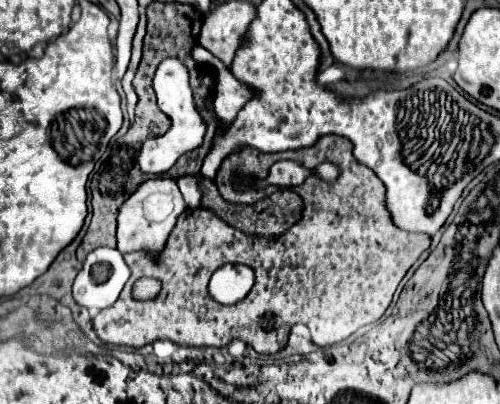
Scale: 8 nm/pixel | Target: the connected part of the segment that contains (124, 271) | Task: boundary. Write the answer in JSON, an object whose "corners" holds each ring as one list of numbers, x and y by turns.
{"corners":[[97,247,93,249,85,263,83,263,83,269,79,271,79,275,75,277,75,283,73,283,73,299,87,307,91,311,91,315,111,307,117,299,119,299,119,293,123,289,123,285,127,283,131,271,123,259,123,253,117,251,117,249,111,249,111,247]]}

